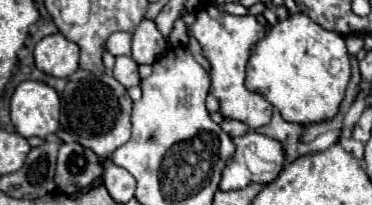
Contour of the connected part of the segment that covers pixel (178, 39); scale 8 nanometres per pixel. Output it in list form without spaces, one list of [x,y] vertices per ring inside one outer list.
[[[179,17],[179,19],[175,21],[173,31],[171,31],[171,37],[169,37],[167,41],[169,41],[173,47],[177,47],[177,45],[187,45],[189,35],[187,35],[187,27],[185,27],[185,23],[183,23],[183,17]]]

